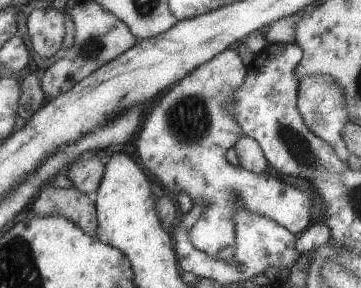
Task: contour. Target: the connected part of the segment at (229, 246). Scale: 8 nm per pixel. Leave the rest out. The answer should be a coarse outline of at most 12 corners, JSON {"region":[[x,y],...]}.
{"region":[[235,45],[189,71],[137,134],[143,168],[205,206],[194,249],[234,258],[236,212],[298,234],[309,198],[231,164]]}

